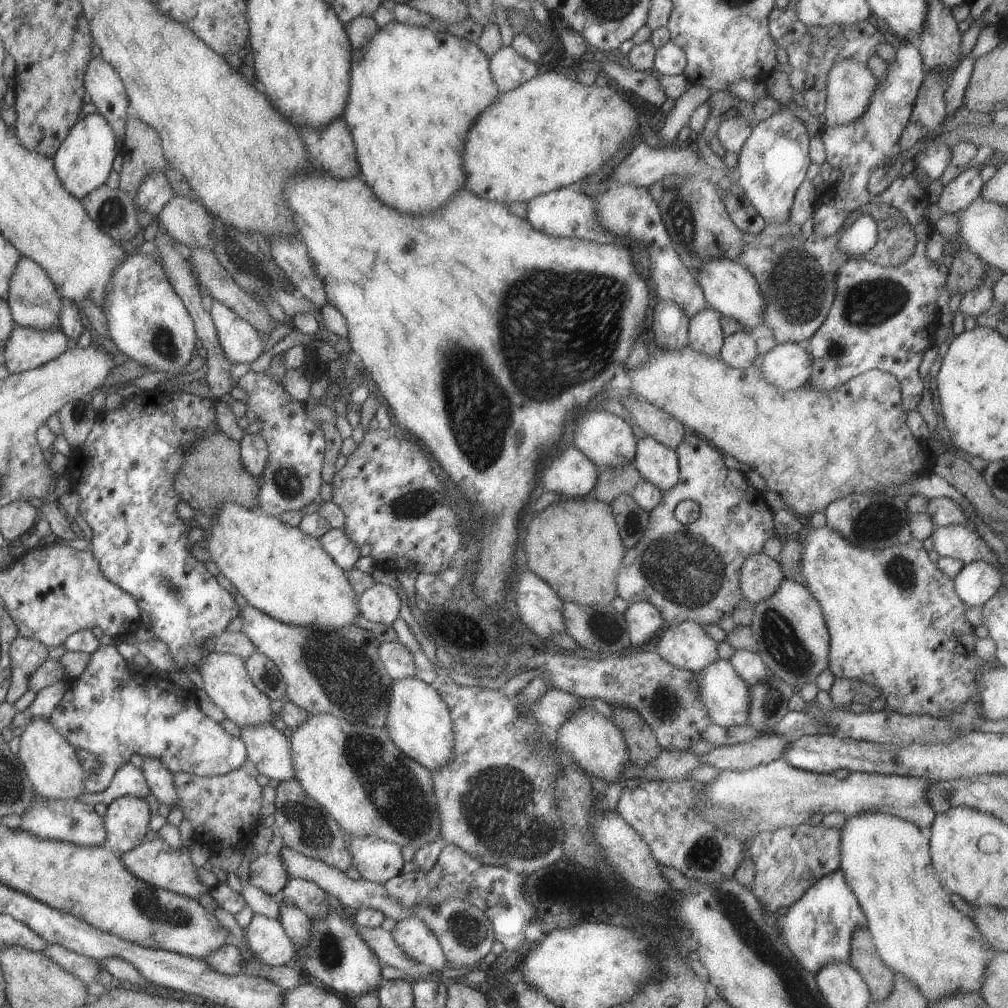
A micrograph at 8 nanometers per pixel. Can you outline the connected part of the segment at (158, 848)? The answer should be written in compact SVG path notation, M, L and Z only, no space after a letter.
M147 837L139 846L126 853L121 853L119 859L122 860L125 868L132 875L135 875L147 885L165 889L197 901L201 894L209 893L212 888L199 880L196 867L193 865L189 853L190 849L187 847L182 846L180 849L174 850L162 838L150 840Z

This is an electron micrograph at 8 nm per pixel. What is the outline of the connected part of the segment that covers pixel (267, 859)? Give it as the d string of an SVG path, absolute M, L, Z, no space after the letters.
M279 855L258 856L248 867L248 881L269 896L280 892L287 878L288 874Z

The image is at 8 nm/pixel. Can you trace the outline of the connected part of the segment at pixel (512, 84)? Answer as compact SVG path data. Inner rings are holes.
M511 45L498 49L488 61L492 79L501 93L512 91L539 74L536 64L520 57Z

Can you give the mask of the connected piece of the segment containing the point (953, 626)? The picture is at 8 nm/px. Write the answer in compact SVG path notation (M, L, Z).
M826 524L821 528L812 528L807 533L805 544L802 545L801 570L804 578L804 585L811 591L821 612L829 633L828 666L834 678L851 679L866 685L878 688L884 698L897 698L899 709L897 712L902 715L929 715L933 718L944 718L951 715L958 707L965 703L977 703L980 700L979 691L975 678L982 667L995 668L1000 662L995 658L992 664L981 659L975 654L973 643L975 642L975 630L965 619L966 604L956 595L954 582L944 572L937 568L937 565L929 560L927 552L923 549L922 543L911 539L907 544L893 545L881 550L865 550L853 546L837 532L832 531Z

